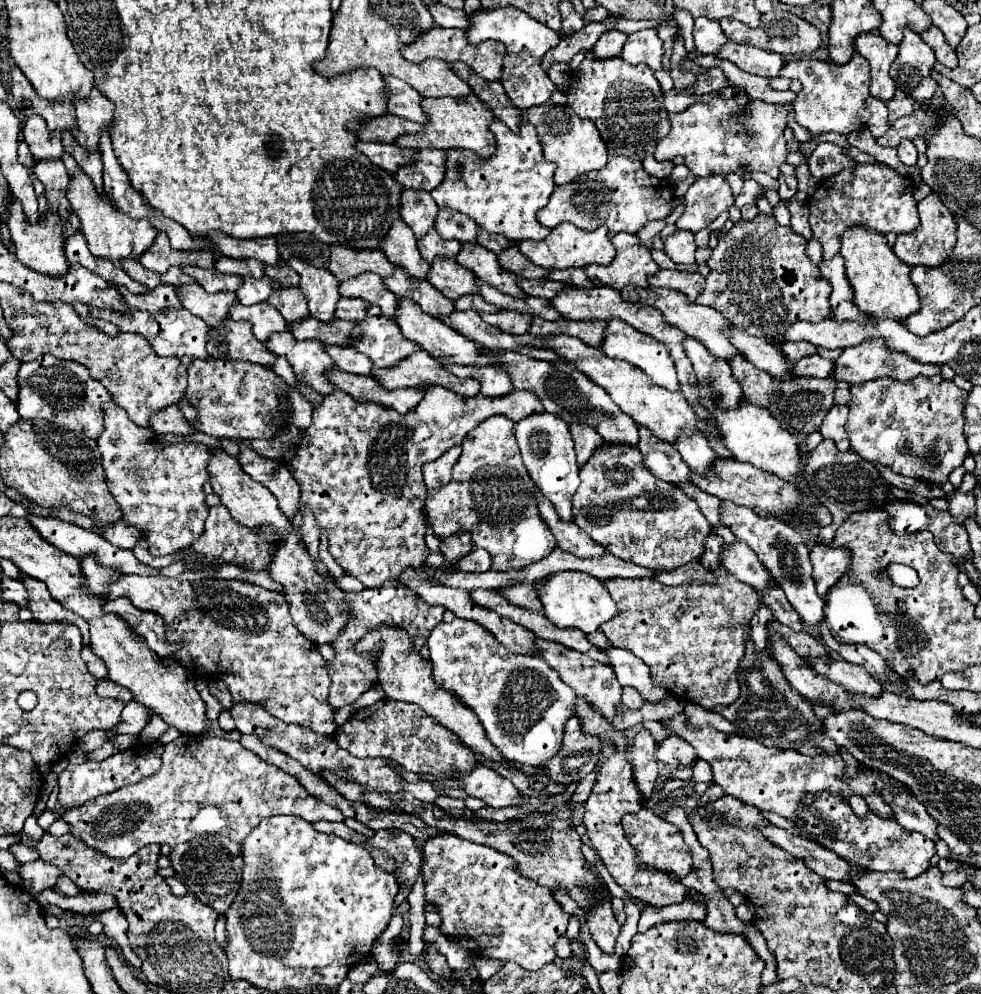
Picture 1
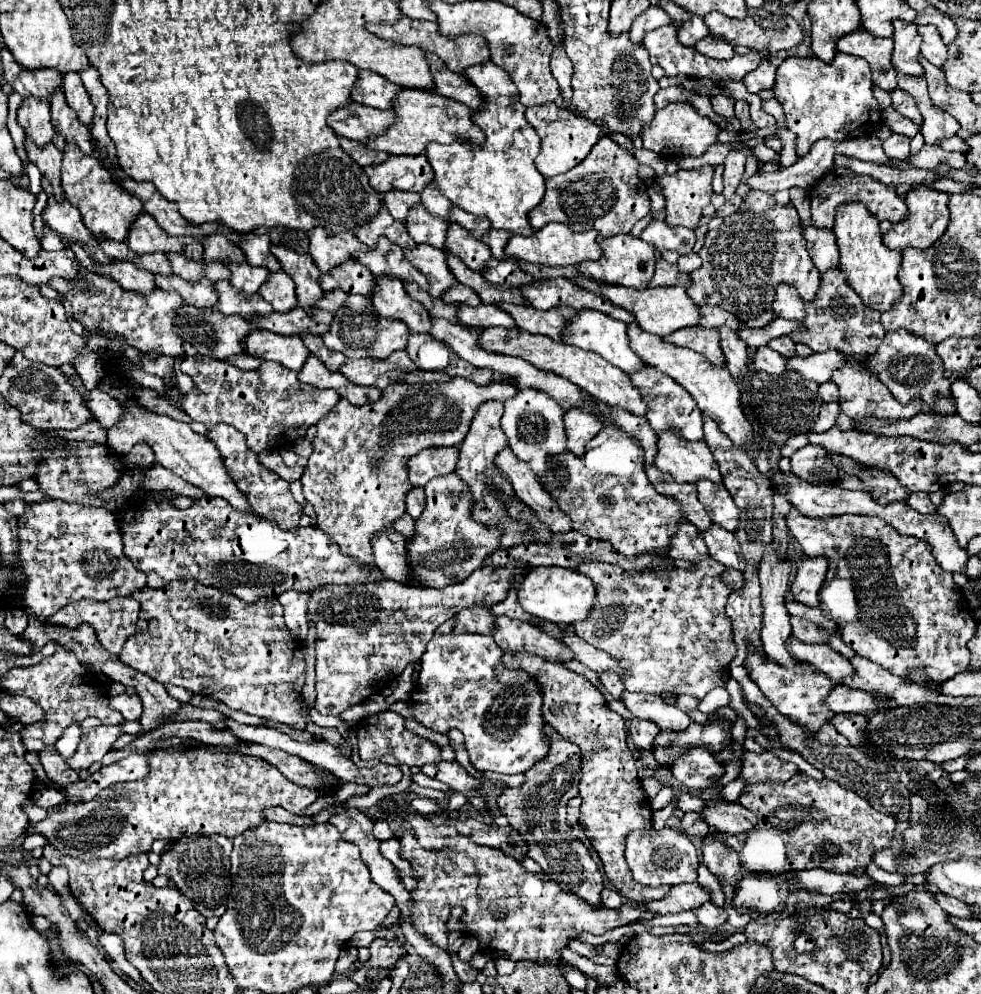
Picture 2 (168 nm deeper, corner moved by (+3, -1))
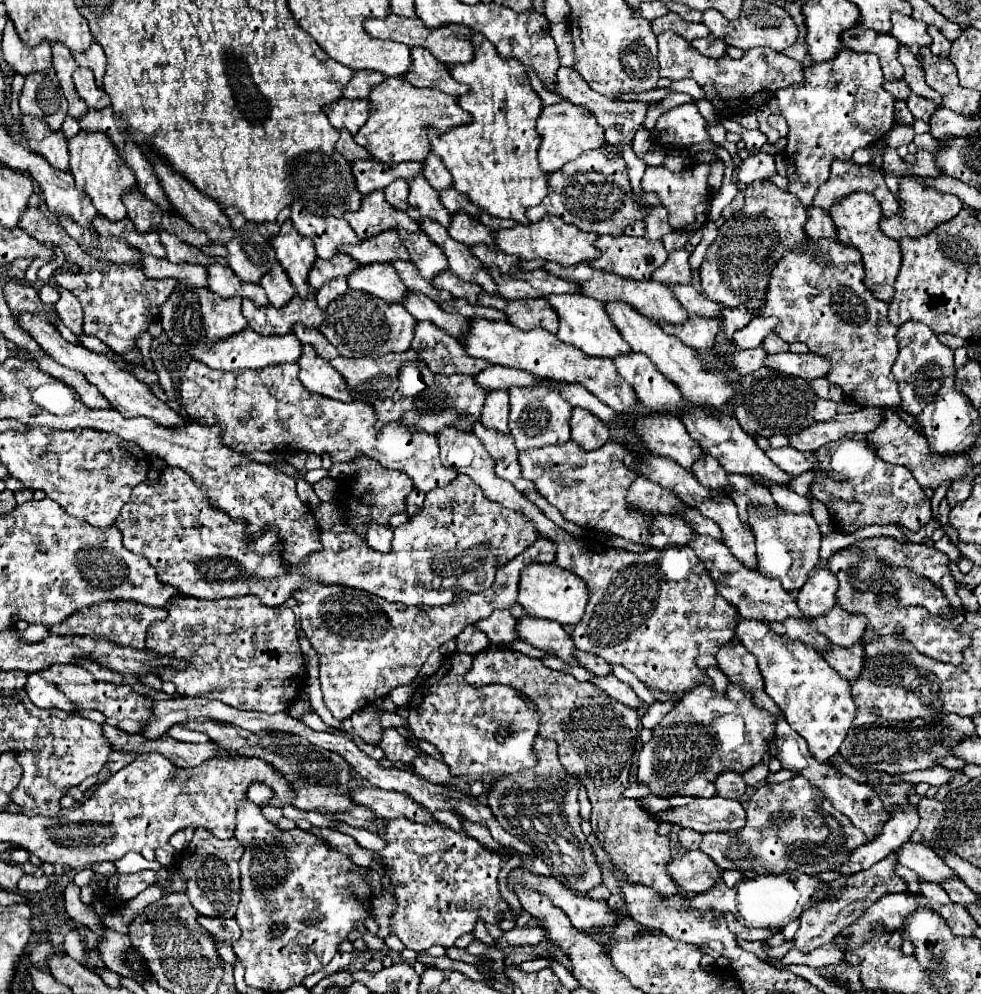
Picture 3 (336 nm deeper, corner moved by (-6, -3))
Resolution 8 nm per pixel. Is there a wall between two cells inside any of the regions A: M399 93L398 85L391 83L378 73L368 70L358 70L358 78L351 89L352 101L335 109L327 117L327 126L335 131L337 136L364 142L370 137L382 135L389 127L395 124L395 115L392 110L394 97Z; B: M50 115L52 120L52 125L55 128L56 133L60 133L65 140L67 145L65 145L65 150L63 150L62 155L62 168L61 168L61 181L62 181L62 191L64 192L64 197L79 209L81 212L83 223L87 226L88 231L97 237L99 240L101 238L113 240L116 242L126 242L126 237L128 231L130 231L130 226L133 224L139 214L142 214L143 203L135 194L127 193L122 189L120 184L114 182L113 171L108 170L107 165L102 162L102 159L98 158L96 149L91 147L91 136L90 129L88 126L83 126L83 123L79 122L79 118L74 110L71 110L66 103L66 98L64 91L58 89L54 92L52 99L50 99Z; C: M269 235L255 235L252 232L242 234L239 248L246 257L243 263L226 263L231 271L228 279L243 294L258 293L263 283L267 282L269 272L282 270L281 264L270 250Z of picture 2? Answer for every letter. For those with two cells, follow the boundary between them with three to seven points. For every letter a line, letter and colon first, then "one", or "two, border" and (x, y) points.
A: two, border (352, 100), (360, 104), (391, 110)
B: two, border (67, 141), (71, 140), (83, 152), (94, 153)
C: two, border (246, 260), (253, 265), (264, 266), (270, 271)

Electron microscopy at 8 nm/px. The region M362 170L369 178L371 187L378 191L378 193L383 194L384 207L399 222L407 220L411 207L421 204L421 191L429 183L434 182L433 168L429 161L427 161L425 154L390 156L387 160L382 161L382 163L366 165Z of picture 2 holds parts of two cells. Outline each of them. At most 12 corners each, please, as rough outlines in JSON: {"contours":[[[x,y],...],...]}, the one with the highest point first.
{"contours":[[[425,154],[390,156],[363,173],[378,193],[420,194],[434,182]],[[398,190],[383,194],[384,207],[404,222],[411,207],[421,204],[420,194]]]}

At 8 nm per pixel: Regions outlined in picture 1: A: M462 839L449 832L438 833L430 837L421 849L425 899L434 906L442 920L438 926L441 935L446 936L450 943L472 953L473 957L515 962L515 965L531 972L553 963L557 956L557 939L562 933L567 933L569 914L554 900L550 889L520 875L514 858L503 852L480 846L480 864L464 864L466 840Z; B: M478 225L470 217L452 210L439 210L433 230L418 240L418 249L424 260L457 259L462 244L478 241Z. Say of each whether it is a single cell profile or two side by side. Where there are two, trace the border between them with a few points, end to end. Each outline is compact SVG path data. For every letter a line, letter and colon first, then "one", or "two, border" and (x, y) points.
A: one
B: two, border (434, 228), (440, 236), (446, 239), (457, 240), (461, 244)

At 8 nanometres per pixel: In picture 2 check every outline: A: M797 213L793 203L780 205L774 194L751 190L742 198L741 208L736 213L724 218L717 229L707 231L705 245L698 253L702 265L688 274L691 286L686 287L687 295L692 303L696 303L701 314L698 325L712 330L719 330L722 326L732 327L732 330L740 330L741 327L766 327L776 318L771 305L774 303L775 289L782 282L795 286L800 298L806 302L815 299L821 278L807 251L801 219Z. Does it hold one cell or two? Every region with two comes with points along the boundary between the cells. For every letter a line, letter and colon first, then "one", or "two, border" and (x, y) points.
A: two, border (697, 305), (720, 306), (730, 312), (742, 326)

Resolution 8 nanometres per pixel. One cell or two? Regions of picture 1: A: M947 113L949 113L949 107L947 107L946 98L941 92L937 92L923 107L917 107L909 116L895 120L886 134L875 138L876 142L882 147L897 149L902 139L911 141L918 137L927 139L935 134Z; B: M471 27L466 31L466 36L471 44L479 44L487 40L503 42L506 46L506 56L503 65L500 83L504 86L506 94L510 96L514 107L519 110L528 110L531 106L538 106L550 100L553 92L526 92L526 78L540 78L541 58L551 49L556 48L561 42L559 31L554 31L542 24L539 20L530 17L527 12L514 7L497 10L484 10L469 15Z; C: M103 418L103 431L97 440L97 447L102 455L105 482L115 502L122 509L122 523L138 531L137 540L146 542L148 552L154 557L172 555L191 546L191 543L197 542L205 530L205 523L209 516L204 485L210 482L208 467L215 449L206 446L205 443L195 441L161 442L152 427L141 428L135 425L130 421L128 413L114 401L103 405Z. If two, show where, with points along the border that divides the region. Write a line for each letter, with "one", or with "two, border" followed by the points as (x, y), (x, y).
A: one
B: one
C: one

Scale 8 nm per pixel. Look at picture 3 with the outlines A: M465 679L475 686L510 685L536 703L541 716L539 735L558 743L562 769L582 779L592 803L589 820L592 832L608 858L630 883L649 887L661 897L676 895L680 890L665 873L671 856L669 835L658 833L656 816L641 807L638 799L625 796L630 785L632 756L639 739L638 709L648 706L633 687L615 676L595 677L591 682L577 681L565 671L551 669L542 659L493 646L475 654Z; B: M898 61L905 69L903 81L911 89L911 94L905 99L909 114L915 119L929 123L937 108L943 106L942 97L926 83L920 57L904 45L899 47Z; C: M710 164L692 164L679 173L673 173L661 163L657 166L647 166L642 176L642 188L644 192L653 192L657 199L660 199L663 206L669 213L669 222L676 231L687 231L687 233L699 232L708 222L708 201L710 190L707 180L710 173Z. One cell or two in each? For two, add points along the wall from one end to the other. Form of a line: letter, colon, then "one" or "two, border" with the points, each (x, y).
A: two, border (591, 683), (596, 684), (613, 699), (637, 711)
B: two, border (911, 93), (914, 92), (930, 100), (937, 107)
C: one

